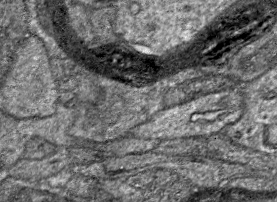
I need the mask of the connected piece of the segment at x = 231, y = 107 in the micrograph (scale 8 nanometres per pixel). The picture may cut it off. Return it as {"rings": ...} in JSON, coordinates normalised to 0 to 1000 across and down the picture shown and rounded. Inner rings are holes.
{"rings":[[[870,431],[819,436],[751,460],[693,495],[596,530],[538,594],[484,629],[469,668],[516,688],[635,688],[679,678],[755,678],[805,653],[809,634],[852,604],[881,554],[881,490]]]}

